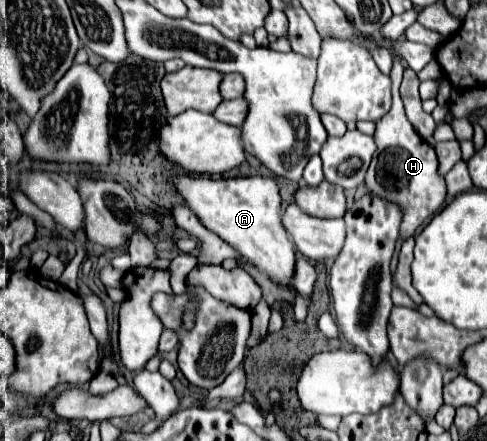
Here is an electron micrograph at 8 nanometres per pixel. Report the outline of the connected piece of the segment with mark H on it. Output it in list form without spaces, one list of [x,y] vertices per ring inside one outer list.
[[[393,56],[393,68],[391,68],[393,104],[391,104],[391,110],[381,120],[377,120],[377,130],[375,130],[377,152],[367,170],[365,184],[371,194],[377,194],[385,200],[391,200],[403,206],[405,214],[401,224],[401,238],[405,240],[413,236],[415,230],[445,204],[447,194],[445,194],[445,180],[443,176],[437,174],[435,150],[415,132],[415,128],[407,120],[403,100],[399,96],[401,78],[403,78],[403,62],[399,56]]]

